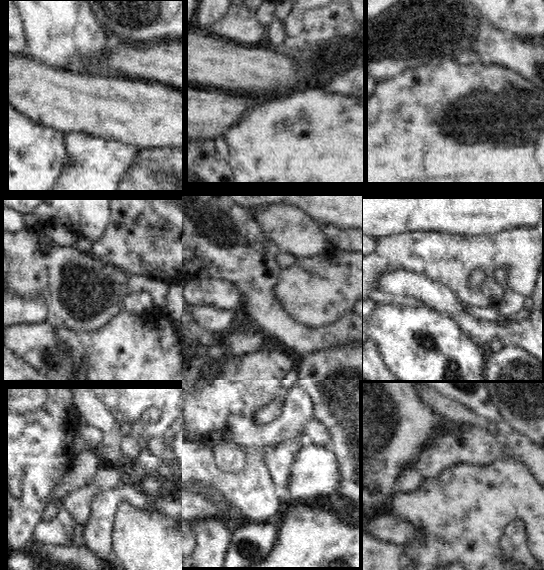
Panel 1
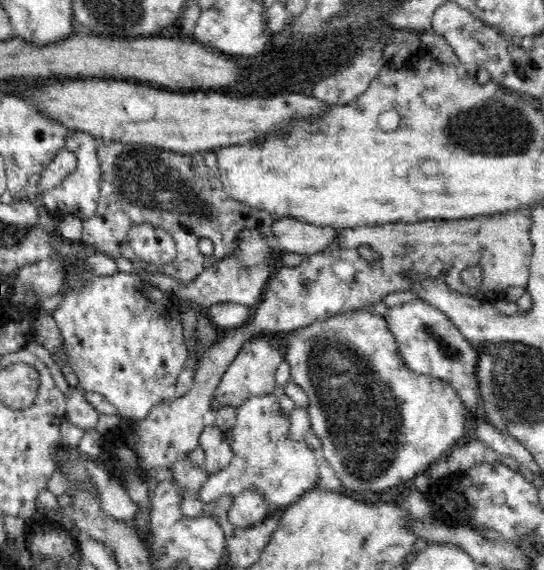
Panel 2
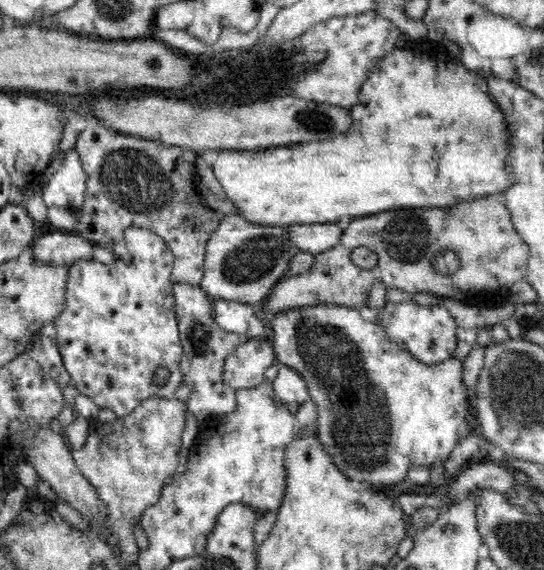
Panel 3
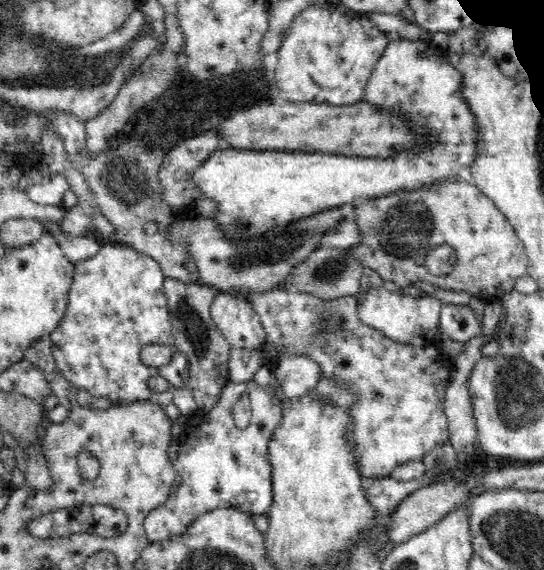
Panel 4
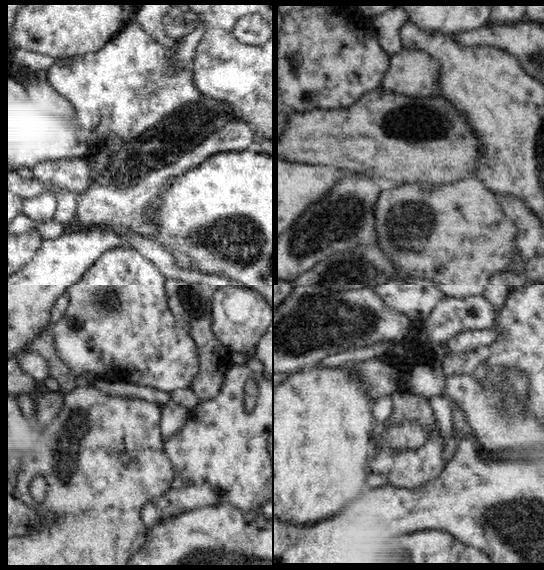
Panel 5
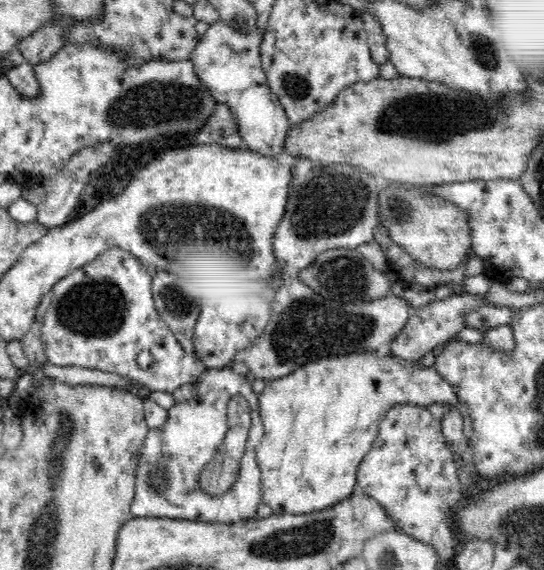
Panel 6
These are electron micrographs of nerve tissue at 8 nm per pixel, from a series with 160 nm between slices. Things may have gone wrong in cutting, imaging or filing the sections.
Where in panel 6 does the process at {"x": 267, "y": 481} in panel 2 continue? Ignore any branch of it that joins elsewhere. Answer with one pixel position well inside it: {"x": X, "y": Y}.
{"x": 170, "y": 467}

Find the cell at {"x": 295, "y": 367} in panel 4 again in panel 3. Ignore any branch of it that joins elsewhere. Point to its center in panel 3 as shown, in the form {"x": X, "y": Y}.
{"x": 289, "y": 386}

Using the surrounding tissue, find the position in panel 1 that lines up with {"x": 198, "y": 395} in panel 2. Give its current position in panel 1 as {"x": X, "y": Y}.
{"x": 194, "y": 392}

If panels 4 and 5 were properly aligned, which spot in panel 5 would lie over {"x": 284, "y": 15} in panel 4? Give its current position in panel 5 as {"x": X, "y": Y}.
{"x": 290, "y": 20}

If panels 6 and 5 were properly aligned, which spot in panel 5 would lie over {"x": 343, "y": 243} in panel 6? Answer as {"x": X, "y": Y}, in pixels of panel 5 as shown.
{"x": 349, "y": 248}

